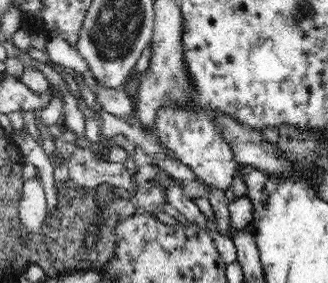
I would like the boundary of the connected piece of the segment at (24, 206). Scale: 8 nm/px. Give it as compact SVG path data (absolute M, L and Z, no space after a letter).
M36 175L23 182L22 197L19 198L20 221L24 228L37 234L47 217L48 205L44 197L42 180Z

